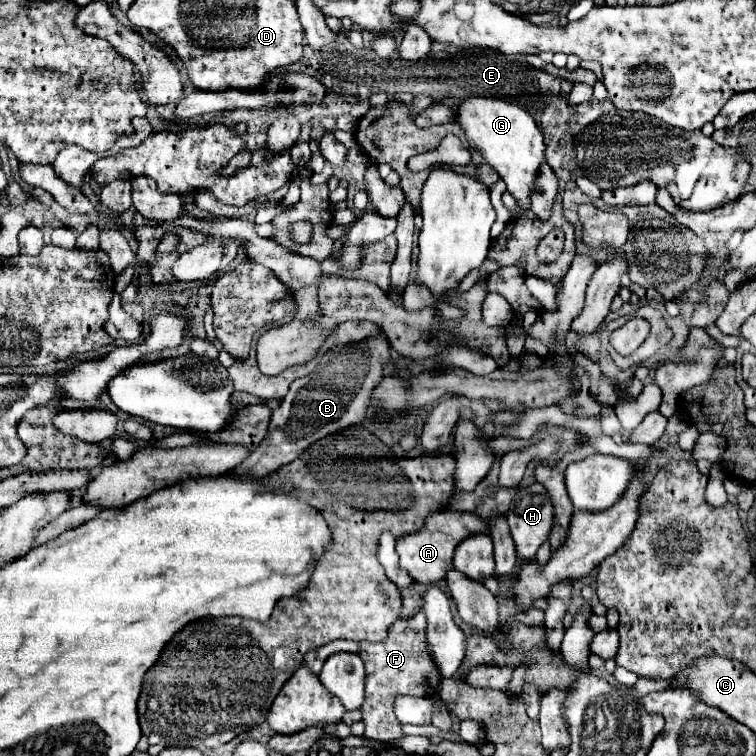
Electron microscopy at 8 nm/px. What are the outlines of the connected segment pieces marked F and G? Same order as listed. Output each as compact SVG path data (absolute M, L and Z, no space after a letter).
M419 610L413 618L397 620L383 642L359 642L361 660L365 664L365 702L361 706L363 722L365 722L365 738L371 738L383 748L395 746L401 738L401 724L395 722L395 714L391 710L391 698L395 694L417 694L427 696L437 694L439 690L439 672L427 650L427 634L425 634L425 614Z
M467 98L457 108L457 122L463 126L469 144L483 154L487 164L501 176L507 184L507 190L517 202L515 212L531 210L531 194L533 184L537 182L541 164L545 162L545 142L543 132L535 124L533 116L523 108L509 104L501 98Z

